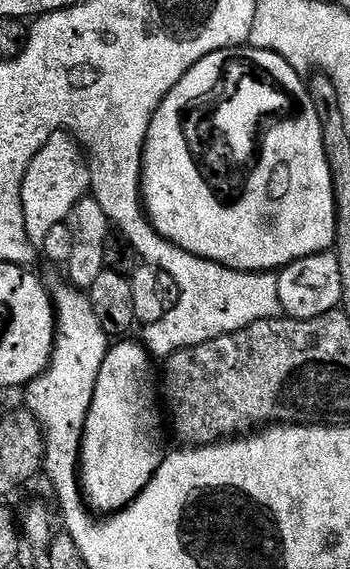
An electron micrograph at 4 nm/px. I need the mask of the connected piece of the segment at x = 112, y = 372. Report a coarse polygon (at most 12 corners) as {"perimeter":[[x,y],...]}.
{"perimeter":[[108,348],[81,446],[81,493],[118,513],[165,456],[152,354]]}

